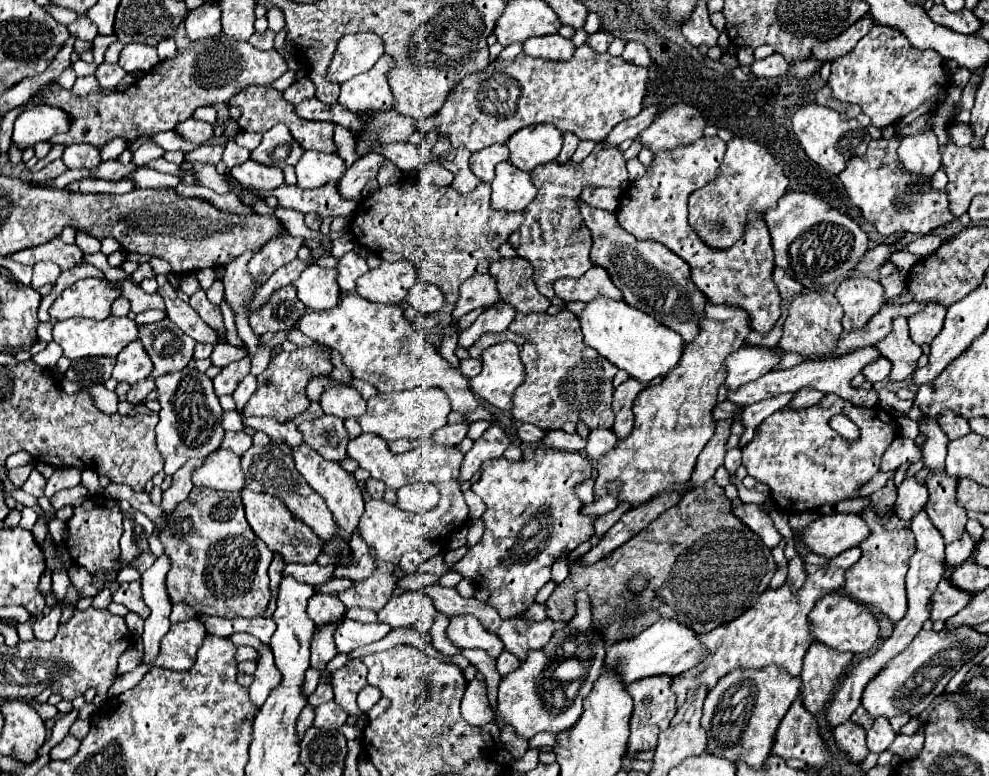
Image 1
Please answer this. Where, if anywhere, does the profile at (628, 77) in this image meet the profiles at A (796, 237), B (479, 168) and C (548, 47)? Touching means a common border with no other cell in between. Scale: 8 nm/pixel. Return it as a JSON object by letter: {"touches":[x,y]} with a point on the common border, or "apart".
{"A":"apart","B":{"touches":[487,147]},"C":{"touches":[550,59]}}

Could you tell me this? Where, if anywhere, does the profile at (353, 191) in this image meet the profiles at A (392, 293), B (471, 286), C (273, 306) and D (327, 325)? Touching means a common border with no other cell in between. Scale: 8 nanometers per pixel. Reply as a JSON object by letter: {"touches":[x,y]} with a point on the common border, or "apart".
{"A":"apart","B":"apart","C":"apart","D":"apart"}

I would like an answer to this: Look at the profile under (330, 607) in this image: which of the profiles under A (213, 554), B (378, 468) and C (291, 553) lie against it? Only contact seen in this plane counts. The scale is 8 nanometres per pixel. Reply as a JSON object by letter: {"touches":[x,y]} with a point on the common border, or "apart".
{"A":"apart","B":{"touches":[342,601]},"C":"apart"}

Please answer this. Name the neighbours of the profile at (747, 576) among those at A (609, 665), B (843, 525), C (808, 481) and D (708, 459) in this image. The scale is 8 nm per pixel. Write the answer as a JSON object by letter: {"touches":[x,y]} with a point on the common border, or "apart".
{"A":{"touches":[655,622]},"B":"apart","C":"apart","D":{"touches":[703,484]}}

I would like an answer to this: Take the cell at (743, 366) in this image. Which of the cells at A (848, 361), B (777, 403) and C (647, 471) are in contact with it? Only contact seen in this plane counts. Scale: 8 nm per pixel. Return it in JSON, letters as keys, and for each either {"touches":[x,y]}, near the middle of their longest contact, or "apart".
{"A":{"touches":[751,382]},"B":"apart","C":{"touches":[725,360]}}

